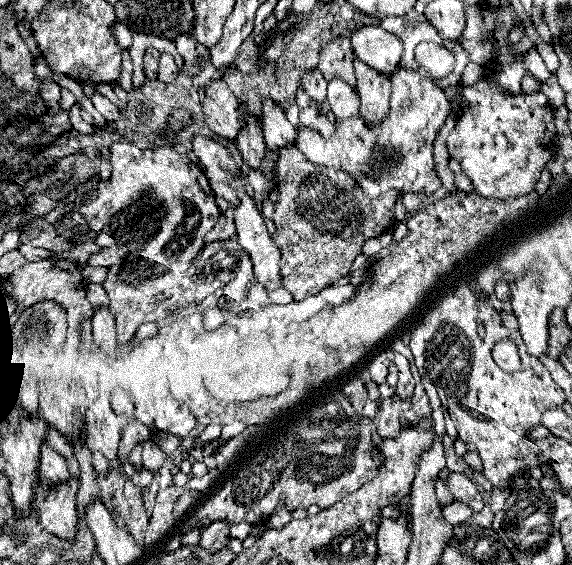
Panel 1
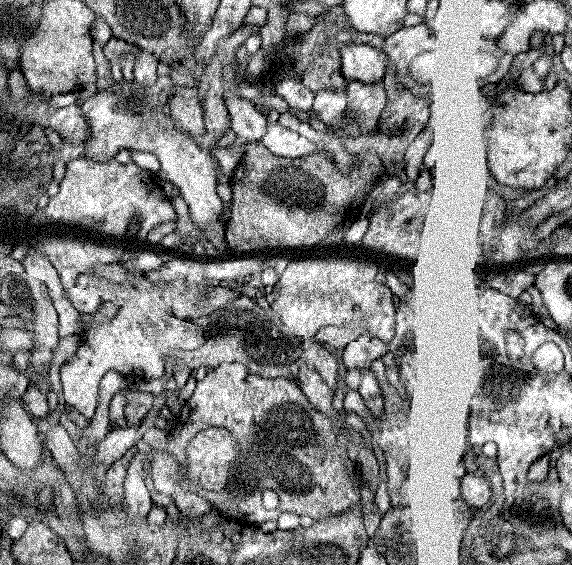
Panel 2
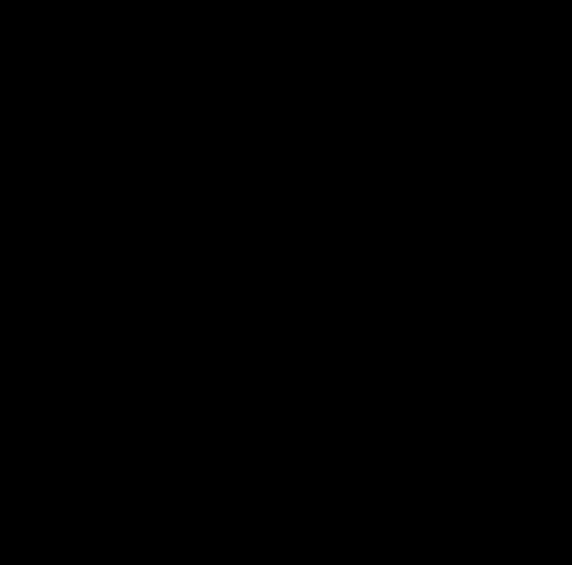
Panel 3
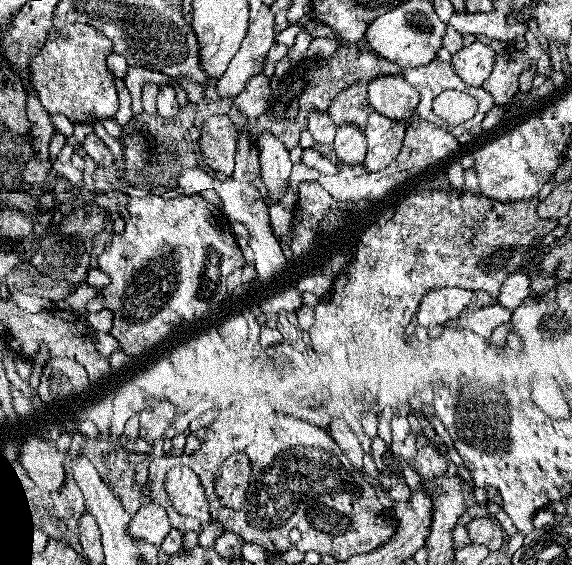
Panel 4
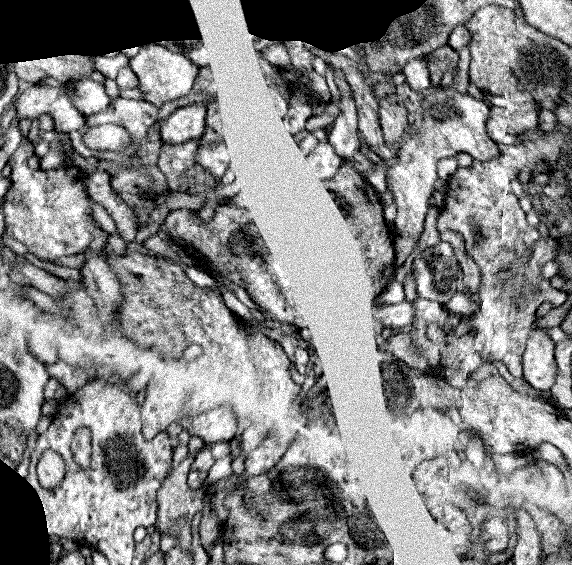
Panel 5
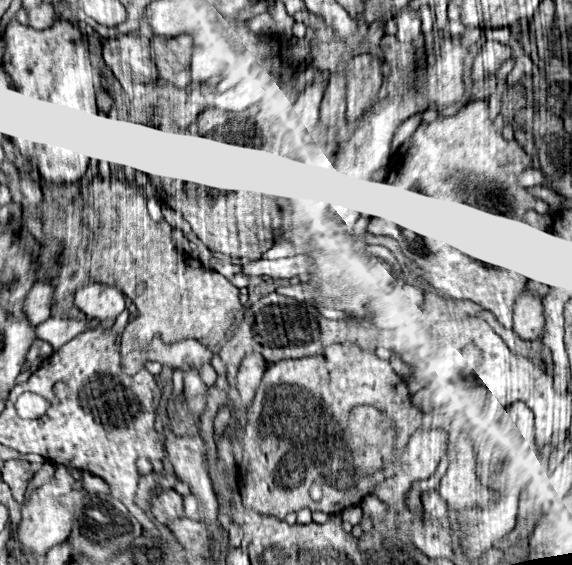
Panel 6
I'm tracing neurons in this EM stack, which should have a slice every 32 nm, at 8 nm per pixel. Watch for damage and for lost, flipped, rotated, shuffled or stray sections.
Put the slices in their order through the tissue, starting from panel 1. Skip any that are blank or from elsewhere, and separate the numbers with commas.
1, 4, 6, 2, 5

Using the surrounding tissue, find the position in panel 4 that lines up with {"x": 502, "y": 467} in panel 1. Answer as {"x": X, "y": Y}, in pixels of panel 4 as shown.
{"x": 526, "y": 504}

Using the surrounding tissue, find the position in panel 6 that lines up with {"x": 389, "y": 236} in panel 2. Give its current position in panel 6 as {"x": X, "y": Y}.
{"x": 129, "y": 219}

